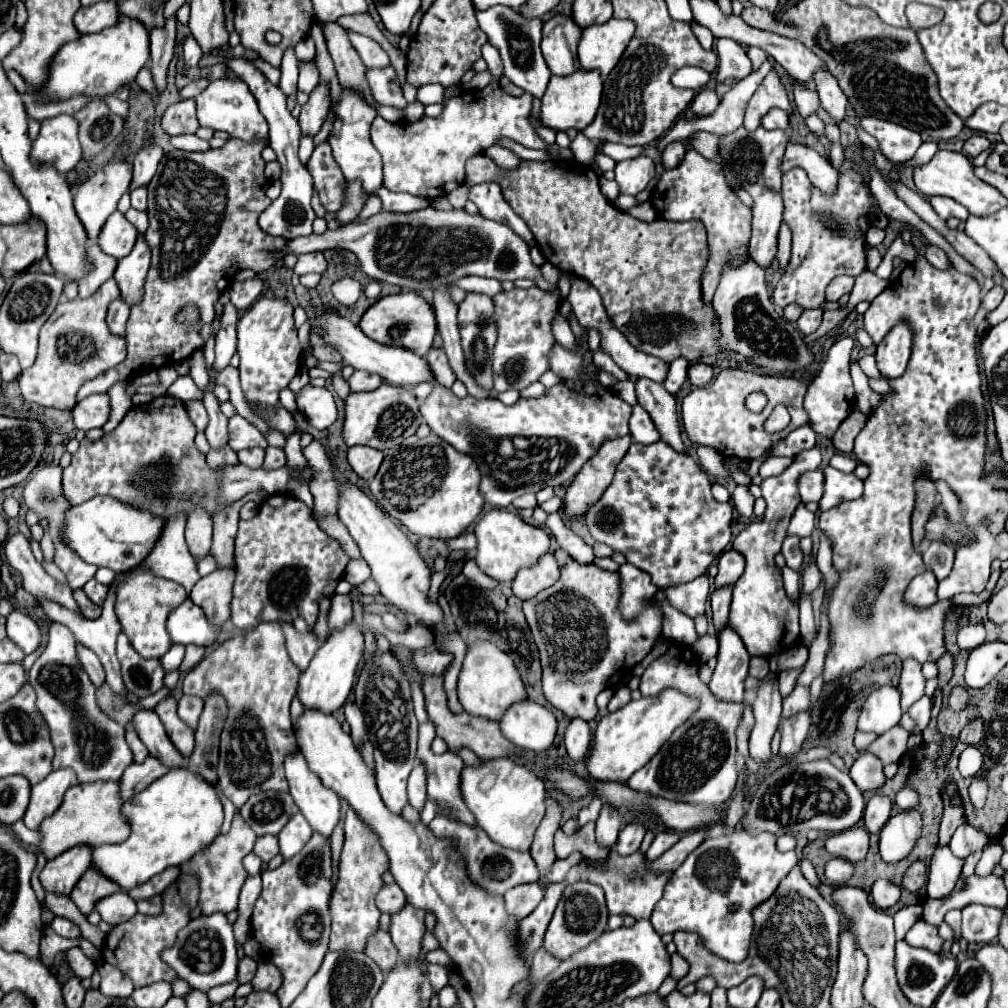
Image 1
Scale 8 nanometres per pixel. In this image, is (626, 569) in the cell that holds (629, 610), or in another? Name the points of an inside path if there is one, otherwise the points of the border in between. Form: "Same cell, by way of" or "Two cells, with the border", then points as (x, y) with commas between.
Same cell, by way of (629, 590)

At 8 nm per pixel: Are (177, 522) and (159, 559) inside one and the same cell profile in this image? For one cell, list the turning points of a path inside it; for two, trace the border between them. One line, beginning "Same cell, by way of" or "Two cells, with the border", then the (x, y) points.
Same cell, by way of (168, 543)

